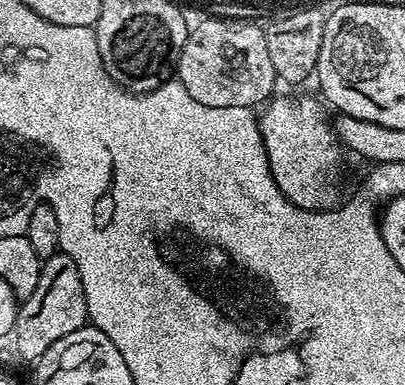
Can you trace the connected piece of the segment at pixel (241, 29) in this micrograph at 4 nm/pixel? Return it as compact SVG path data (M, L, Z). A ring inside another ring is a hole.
M206 18L189 31L177 64L177 79L202 106L254 108L256 104L263 105L278 84L267 51L266 30L254 22Z

